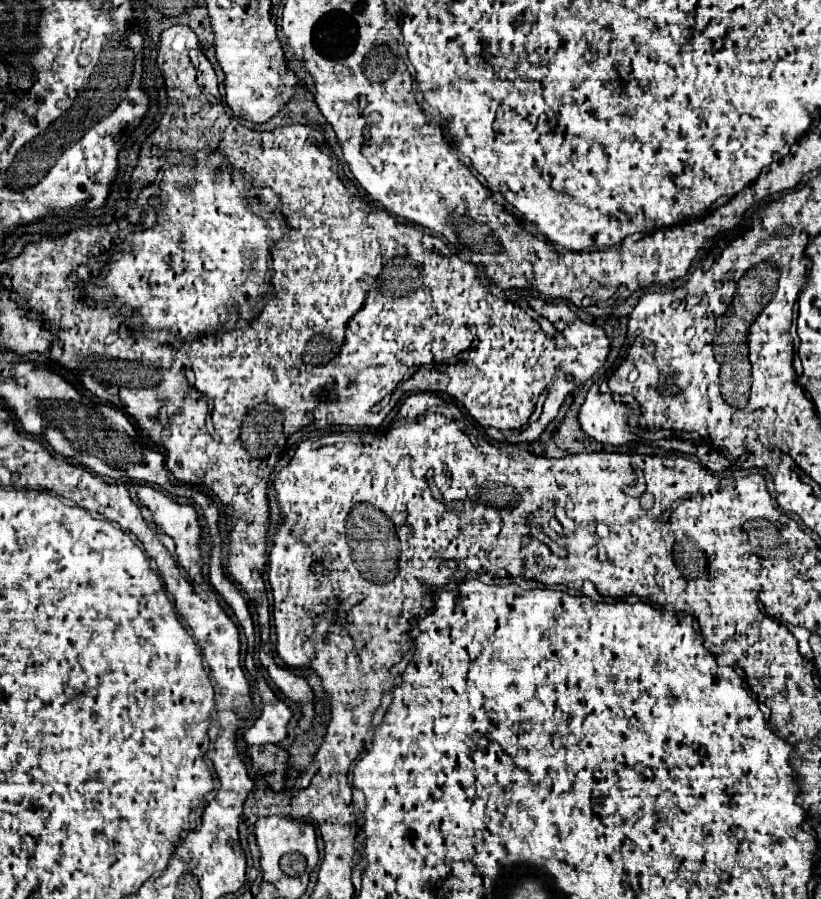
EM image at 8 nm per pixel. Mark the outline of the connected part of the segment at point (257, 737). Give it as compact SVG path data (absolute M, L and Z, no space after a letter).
M282 701L266 704L262 710L262 718L244 732L244 740L258 746L280 744L287 736L287 724L292 716L292 711Z

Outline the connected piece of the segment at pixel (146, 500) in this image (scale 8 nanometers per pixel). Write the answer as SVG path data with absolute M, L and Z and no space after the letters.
M138 486L136 496L154 512L154 522L158 530L174 538L176 544L192 544L196 542L196 538L192 536L196 536L198 532L202 534L198 512L192 504L178 504L152 486Z

